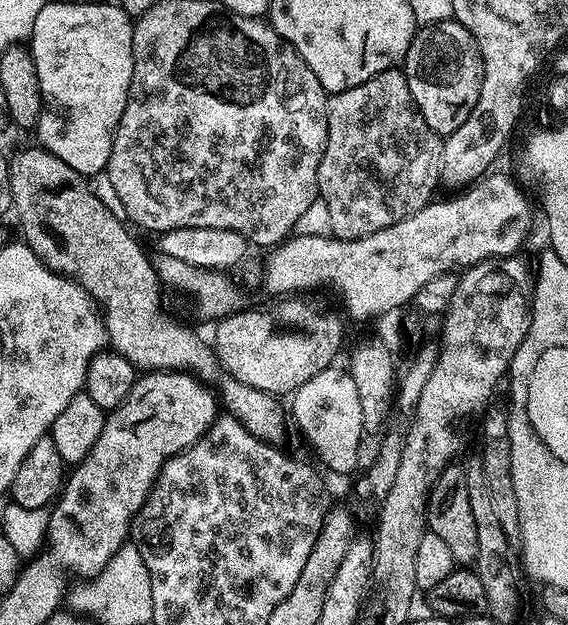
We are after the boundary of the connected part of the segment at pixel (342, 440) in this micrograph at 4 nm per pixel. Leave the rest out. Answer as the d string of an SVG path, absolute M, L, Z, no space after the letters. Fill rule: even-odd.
M327 370L322 373L316 374L313 380L310 380L308 382L304 382L302 386L298 388L296 391L296 395L293 397L294 400L294 412L292 408L292 416L294 419L294 416L296 419L298 419L298 428L300 431L303 432L304 435L306 435L306 440L310 444L314 444L314 452L316 455L319 456L320 459L322 459L321 467L323 469L326 468L350 468L354 464L354 453L357 452L358 446L361 444L362 439L364 439L364 433L362 430L362 411L360 410L360 398L356 398L354 396L354 384L351 380L348 378L342 378L342 380L338 380L338 376L336 373L334 373L334 370Z

